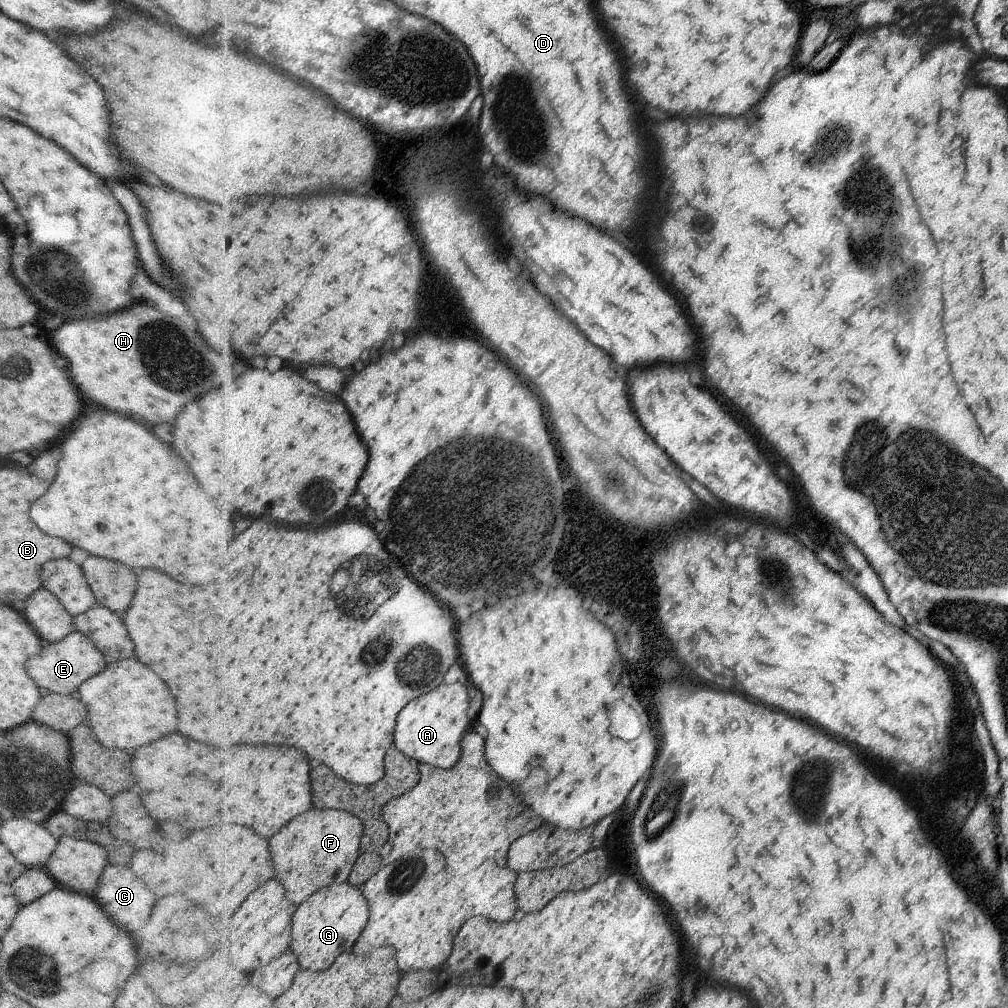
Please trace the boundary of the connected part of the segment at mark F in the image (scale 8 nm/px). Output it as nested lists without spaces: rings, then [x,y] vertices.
[[[315,809],[295,819],[272,838],[277,879],[287,887],[297,907],[323,888],[350,880],[361,857],[362,836],[364,822],[359,816],[342,809]]]

